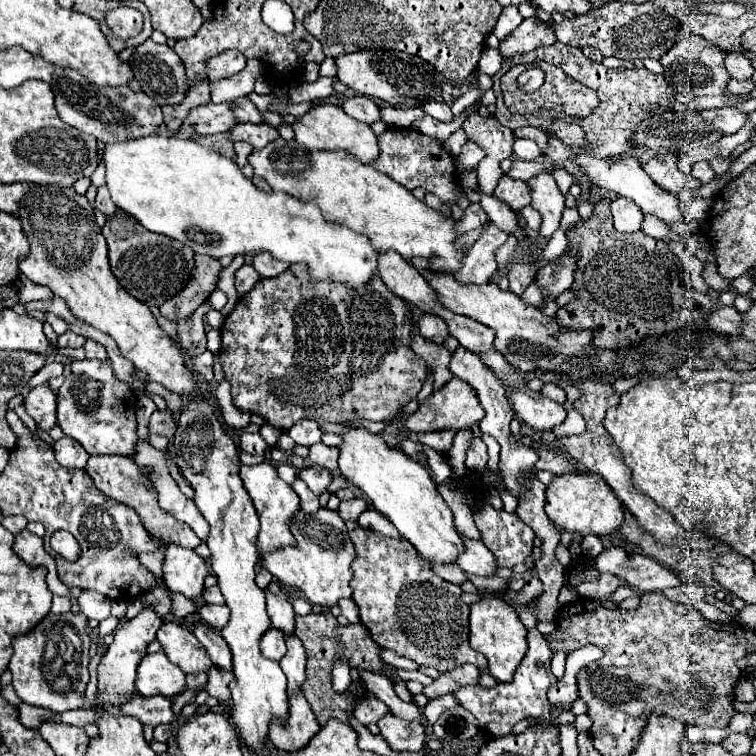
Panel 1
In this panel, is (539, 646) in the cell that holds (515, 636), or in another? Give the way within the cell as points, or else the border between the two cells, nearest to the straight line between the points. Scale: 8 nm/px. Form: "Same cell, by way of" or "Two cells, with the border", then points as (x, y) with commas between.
Two cells, with the border (498, 681), (512, 683), (516, 668), (518, 668), (529, 650), (527, 643), (528, 630), (522, 624), (517, 611)

